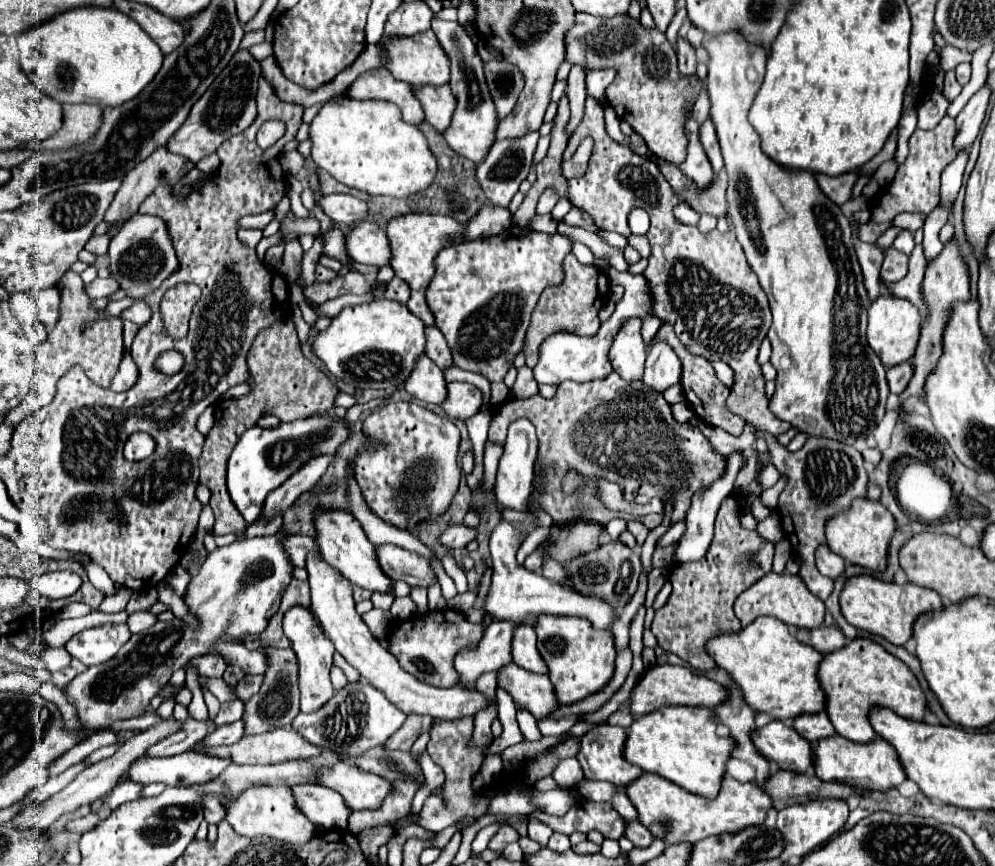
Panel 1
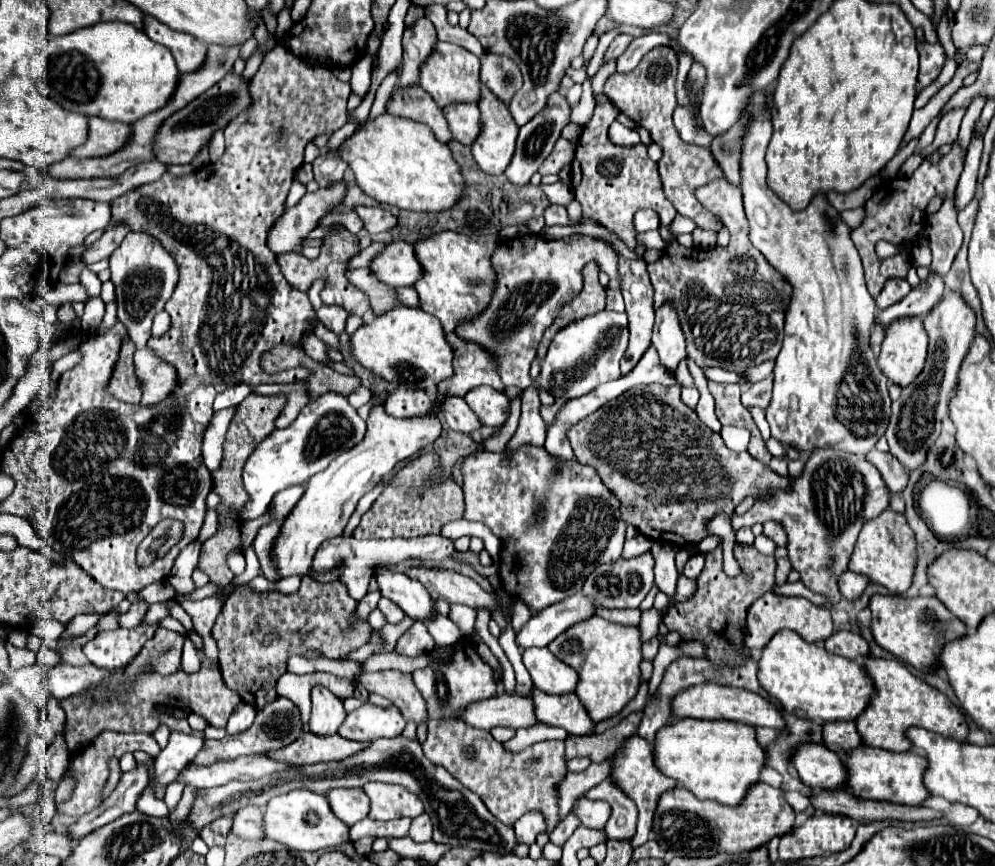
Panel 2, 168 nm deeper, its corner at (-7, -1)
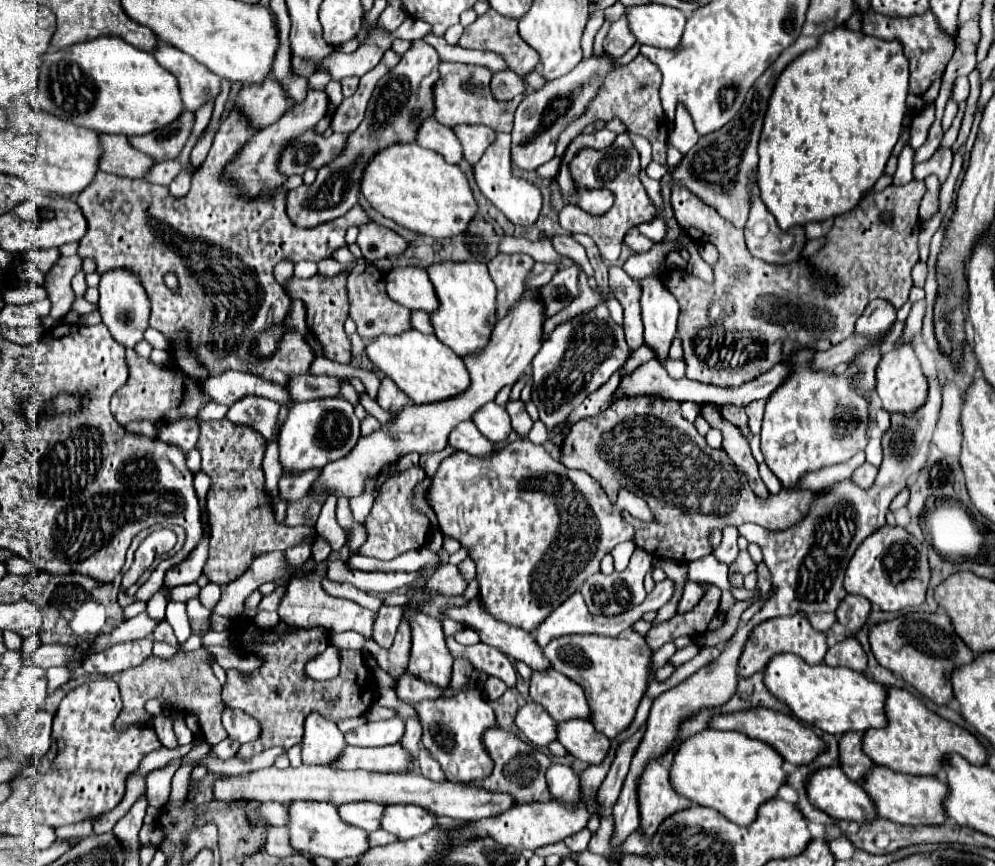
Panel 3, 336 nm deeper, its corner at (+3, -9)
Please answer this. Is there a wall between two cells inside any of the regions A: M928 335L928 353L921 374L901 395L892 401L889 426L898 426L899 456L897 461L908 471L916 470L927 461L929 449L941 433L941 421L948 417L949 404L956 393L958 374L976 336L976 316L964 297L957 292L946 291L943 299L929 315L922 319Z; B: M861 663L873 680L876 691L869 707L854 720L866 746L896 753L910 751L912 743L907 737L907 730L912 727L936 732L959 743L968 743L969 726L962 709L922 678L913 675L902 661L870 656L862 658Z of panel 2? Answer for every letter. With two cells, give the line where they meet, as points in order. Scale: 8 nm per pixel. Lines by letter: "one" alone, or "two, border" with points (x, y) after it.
A: one
B: one

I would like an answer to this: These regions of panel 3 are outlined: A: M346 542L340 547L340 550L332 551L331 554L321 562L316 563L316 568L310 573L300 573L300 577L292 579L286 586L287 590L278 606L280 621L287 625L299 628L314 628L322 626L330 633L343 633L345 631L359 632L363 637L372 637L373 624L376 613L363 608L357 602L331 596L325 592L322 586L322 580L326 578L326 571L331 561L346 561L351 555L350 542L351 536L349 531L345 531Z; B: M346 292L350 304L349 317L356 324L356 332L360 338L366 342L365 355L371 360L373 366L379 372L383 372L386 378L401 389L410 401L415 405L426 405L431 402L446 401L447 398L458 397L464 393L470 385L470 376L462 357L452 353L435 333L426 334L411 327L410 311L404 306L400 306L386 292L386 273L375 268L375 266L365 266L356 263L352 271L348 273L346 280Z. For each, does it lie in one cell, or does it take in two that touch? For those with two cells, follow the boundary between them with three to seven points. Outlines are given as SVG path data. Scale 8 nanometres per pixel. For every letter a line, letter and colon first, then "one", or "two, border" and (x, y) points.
A: one
B: two, border (410, 328), (397, 334), (382, 333), (366, 342)

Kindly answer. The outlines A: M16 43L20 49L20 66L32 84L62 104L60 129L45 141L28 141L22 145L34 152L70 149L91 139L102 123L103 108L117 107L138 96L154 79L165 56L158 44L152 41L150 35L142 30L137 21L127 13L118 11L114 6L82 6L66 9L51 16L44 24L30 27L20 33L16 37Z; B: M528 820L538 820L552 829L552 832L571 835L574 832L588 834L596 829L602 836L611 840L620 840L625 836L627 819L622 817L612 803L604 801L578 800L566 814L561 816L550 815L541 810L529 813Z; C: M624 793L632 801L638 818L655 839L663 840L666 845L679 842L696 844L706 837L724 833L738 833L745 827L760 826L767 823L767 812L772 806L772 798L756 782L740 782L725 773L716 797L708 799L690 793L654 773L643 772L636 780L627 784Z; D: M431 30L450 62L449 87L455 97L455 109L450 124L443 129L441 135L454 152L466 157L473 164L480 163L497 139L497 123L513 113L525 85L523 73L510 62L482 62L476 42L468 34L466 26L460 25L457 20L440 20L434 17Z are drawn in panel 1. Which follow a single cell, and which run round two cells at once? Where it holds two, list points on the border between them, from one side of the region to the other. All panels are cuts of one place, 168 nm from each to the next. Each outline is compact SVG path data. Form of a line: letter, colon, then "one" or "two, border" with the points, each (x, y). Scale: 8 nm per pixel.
A: two, border (62, 104), (66, 102), (86, 102), (96, 104), (102, 108)
B: one
C: one
D: two, border (485, 62), (483, 65), (484, 76), (496, 116), (499, 119)

